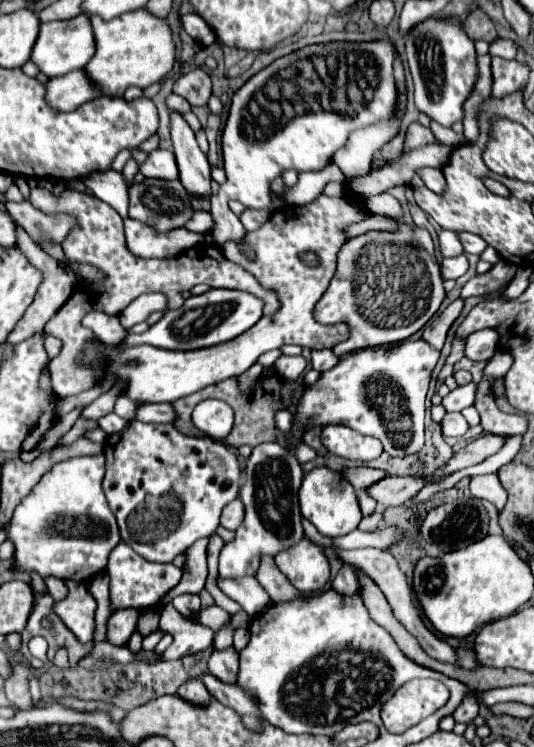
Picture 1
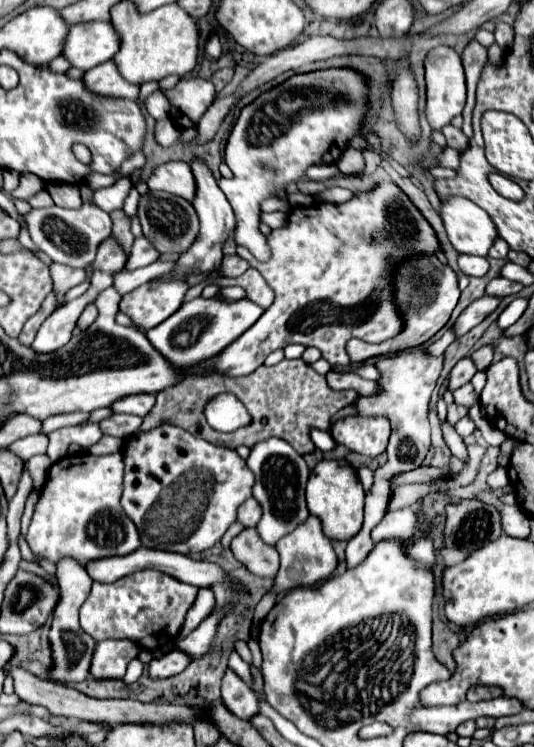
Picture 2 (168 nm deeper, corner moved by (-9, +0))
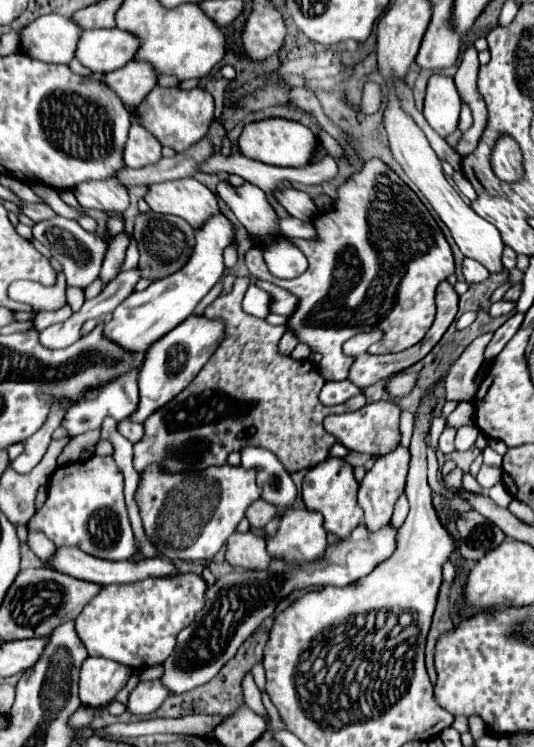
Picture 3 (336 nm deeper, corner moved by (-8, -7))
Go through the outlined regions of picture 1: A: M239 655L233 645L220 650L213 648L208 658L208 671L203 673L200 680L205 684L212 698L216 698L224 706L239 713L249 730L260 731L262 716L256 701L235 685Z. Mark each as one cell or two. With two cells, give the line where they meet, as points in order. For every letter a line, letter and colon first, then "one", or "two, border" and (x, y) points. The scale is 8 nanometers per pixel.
A: two, border (207, 671), (222, 681), (234, 684)

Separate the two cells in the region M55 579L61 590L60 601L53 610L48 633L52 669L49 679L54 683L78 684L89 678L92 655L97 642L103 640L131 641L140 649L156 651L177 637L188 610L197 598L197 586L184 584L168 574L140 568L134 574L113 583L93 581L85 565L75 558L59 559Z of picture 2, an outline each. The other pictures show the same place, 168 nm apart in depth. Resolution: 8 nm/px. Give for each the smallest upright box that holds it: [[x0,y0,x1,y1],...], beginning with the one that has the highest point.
[[48,558,96,684],[79,568,197,651]]

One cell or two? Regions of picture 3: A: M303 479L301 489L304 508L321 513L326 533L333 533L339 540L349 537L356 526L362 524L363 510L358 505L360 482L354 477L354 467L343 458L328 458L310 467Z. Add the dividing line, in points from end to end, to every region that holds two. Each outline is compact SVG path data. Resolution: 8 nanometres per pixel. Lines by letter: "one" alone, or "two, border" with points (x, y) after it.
A: one

